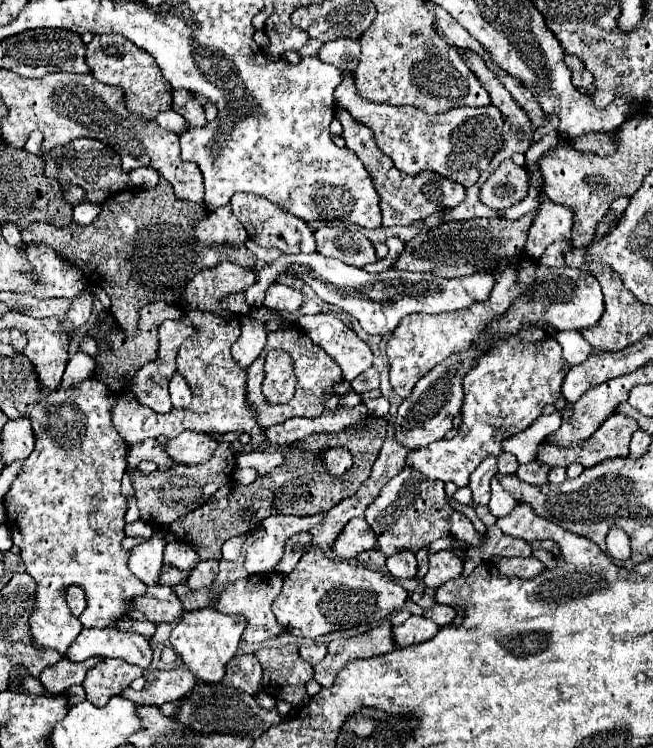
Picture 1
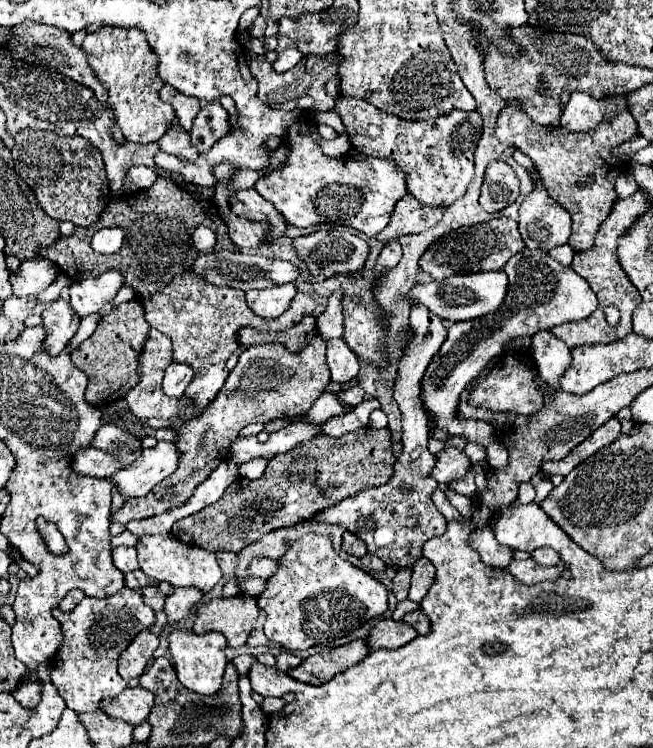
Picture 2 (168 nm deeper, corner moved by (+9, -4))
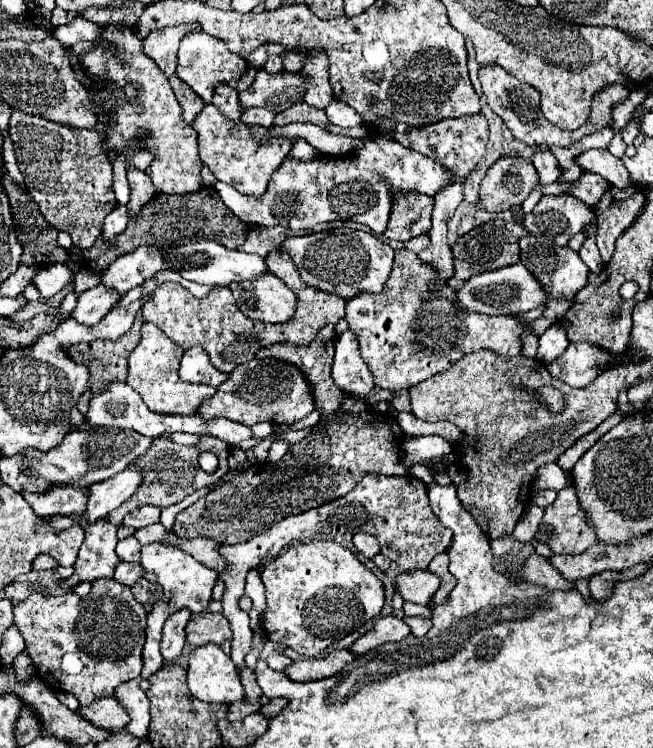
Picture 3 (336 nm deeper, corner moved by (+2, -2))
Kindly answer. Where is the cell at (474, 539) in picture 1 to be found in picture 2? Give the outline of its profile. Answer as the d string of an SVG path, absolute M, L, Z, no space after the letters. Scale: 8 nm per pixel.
M483 527L483 529L477 529L471 539L469 539L469 545L481 555L483 563L489 565L489 567L497 567L497 569L507 569L509 563L513 561L513 549L497 543L491 527Z

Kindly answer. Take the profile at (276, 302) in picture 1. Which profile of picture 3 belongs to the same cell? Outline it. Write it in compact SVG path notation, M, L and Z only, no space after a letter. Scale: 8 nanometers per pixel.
M266 273L254 281L230 285L238 307L250 319L264 323L284 323L296 311L296 295L282 279Z

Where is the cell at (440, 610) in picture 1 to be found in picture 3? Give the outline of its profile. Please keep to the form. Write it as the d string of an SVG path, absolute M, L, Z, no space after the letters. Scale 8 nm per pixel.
M404 617L404 621L410 627L414 637L424 637L430 631L430 627L432 627L432 621L424 619L424 617Z

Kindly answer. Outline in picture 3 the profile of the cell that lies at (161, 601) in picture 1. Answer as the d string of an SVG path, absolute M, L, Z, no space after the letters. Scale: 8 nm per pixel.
M114 579L94 581L90 595L84 599L72 591L60 597L46 597L38 591L32 591L26 601L14 605L14 623L26 641L26 651L36 665L38 677L54 691L72 693L80 707L92 705L94 699L114 695L118 685L140 675L142 647L146 639L146 617L148 613L144 605L134 599L132 589L120 585Z

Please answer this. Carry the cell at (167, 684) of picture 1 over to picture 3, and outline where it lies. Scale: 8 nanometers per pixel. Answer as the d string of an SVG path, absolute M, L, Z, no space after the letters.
M114 695L96 699L90 707L80 707L78 713L84 719L88 719L90 723L94 723L96 727L110 729L110 731L124 729L130 723L130 715L128 715L126 707Z

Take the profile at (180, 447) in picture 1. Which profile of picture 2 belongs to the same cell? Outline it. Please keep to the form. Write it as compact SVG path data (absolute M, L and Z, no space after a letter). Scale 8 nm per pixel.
M159 441L151 449L143 449L137 461L117 471L109 481L123 499L145 497L155 483L161 483L167 475L177 469L177 449L171 441Z

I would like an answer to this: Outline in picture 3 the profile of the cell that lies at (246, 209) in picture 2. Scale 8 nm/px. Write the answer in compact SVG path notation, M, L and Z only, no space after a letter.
M212 103L204 105L204 109L194 119L192 127L198 133L200 159L208 165L216 179L232 185L242 195L252 195L258 199L266 193L274 169L280 167L292 145L292 141L282 139L272 139L266 145L258 145L242 121L228 121L228 117L224 117L220 109L216 109L216 105Z

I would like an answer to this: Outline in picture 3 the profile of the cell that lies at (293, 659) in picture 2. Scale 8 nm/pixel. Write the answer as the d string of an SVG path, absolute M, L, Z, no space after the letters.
M274 653L272 657L268 657L266 659L266 663L274 669L274 671L284 671L290 663L292 663L292 659L288 657L288 655L280 655L280 653Z

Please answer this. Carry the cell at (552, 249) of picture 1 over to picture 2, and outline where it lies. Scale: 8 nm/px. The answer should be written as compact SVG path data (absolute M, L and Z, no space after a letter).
M561 245L561 247L551 249L549 255L551 255L553 259L557 259L559 263L563 263L565 267L569 267L569 265L571 265L571 259L573 259L573 255L575 255L575 251L573 251L569 245Z

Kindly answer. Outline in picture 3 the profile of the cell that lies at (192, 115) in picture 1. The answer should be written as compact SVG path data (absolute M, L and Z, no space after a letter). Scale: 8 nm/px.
M176 75L170 77L170 85L174 89L174 95L180 107L184 109L184 115L182 115L184 121L192 123L196 119L196 113L200 113L200 109L204 107L204 101L196 93L192 93L192 89L188 89L188 85L184 85L184 81L180 81Z

